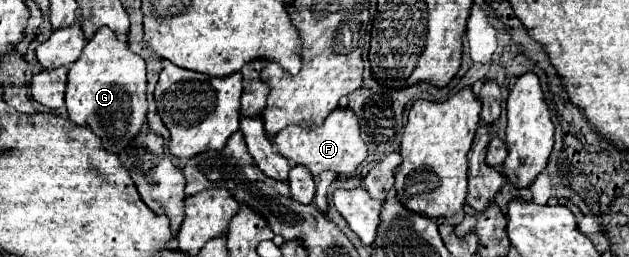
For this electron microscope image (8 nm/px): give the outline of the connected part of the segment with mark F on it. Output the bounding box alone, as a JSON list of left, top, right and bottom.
[274,108,368,180]

